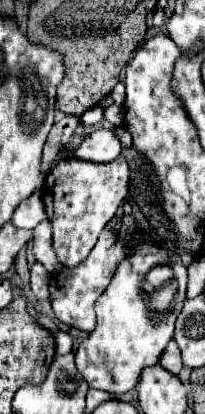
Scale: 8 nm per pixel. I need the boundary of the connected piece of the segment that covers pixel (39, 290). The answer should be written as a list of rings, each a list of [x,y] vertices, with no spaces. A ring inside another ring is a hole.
[[[39,262],[31,266],[31,290],[39,302],[49,298],[49,272]]]

